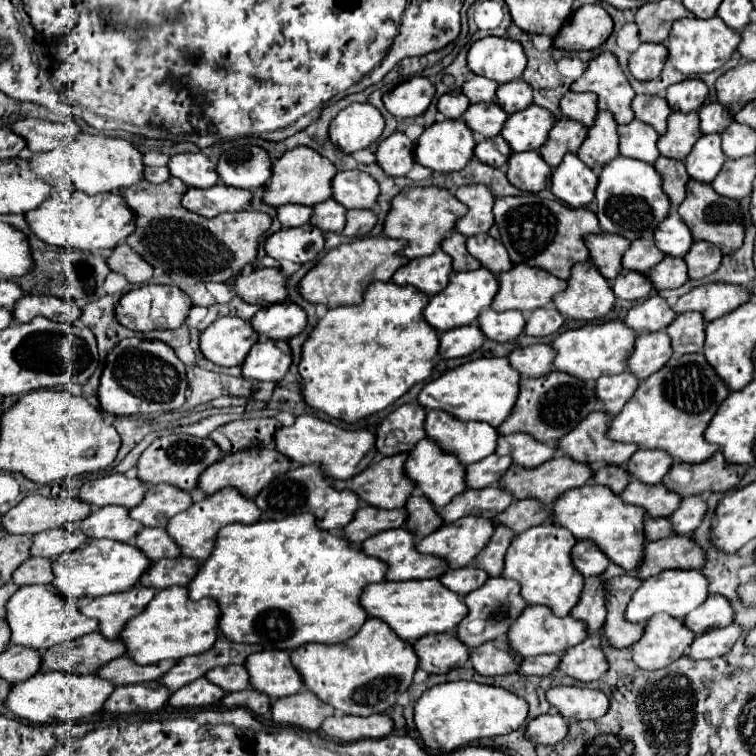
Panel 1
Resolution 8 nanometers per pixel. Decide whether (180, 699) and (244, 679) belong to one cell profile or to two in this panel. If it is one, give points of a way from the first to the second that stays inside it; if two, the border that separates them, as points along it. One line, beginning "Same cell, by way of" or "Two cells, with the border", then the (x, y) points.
Two cells, with the border (206, 677), (208, 680), (212, 681), (212, 684), (220, 686), (220, 688), (224, 689), (227, 693)

